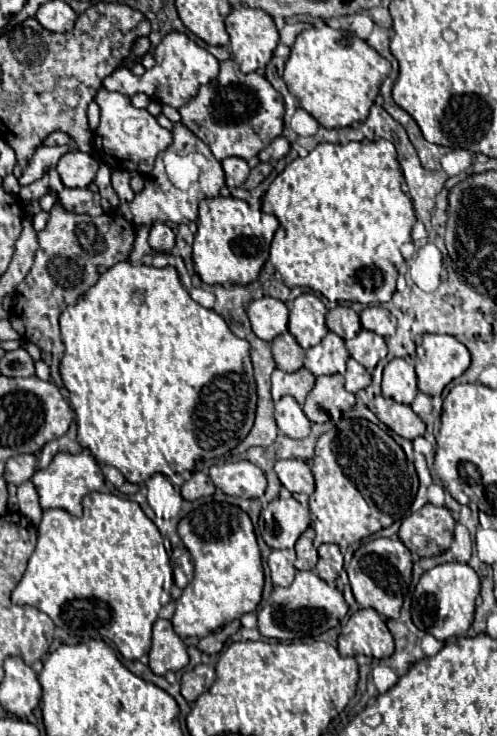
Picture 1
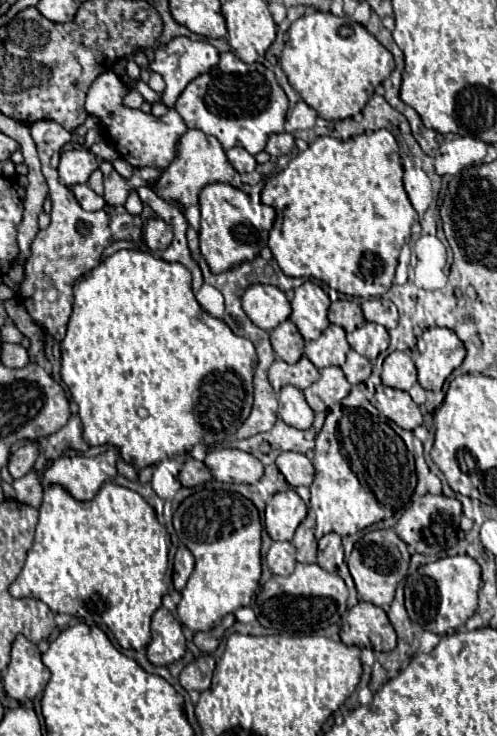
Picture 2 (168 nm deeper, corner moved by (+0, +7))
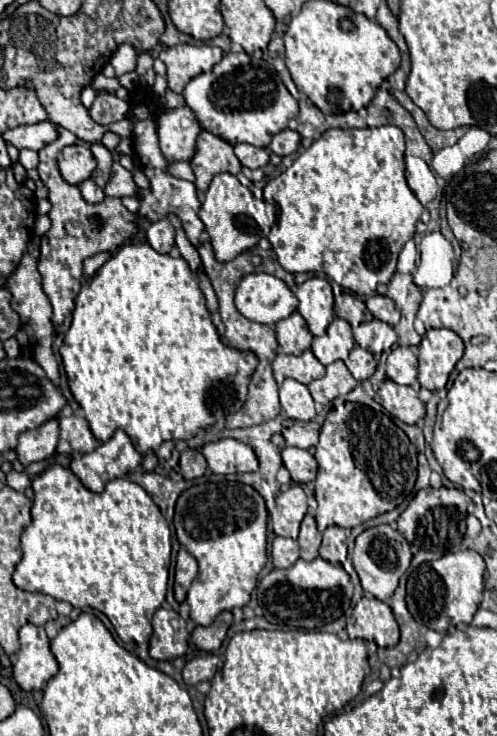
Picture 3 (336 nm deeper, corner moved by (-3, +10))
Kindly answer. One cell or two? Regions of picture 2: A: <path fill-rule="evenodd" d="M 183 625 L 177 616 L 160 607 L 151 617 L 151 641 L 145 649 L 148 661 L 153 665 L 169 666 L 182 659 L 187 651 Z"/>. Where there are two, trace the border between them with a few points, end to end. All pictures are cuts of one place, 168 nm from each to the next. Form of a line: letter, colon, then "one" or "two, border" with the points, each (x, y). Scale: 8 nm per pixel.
A: one

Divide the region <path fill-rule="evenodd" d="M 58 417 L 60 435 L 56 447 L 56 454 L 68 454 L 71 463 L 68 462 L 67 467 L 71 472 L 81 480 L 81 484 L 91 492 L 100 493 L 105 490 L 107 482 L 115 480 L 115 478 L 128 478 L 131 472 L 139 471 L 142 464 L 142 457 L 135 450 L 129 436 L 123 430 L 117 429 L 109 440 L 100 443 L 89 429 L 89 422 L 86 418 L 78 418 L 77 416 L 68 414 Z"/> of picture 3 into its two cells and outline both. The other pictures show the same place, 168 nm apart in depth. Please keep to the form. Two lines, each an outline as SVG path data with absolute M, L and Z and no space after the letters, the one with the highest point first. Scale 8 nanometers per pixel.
M68 414L58 417L60 435L56 447L56 454L68 454L67 457L75 453L93 452L98 448L100 441L91 433L89 422L86 418L78 418L77 416Z
M117 429L117 431L109 437L109 440L100 443L98 448L95 448L93 452L71 454L69 459L72 458L73 460L71 460L71 463L68 462L67 467L81 480L81 484L83 484L87 490L95 493L103 492L107 482L115 480L115 478L128 478L131 472L135 473L139 471L141 468L140 465L142 464L141 454L135 450L129 436L120 429Z

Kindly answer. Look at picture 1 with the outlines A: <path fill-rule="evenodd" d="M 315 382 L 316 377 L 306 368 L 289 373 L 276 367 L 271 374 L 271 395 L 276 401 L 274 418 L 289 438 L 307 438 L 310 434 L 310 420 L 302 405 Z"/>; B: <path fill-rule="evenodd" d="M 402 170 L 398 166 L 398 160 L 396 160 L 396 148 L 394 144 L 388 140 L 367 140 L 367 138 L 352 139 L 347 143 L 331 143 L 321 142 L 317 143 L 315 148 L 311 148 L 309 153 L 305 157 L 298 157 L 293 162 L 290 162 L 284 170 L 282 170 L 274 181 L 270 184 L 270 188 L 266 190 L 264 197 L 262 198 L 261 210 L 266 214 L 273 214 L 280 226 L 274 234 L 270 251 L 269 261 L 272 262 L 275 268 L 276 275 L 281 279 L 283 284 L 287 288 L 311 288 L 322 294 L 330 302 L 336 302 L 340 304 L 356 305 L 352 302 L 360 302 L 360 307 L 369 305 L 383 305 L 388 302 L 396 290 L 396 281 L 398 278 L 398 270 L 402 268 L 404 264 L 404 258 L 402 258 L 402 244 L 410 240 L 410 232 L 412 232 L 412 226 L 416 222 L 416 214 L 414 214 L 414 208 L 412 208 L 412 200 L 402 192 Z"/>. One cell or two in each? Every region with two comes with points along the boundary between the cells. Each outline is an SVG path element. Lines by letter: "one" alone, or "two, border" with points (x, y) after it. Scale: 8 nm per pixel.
A: two, border (276, 402), (284, 395), (289, 395), (301, 407)
B: one

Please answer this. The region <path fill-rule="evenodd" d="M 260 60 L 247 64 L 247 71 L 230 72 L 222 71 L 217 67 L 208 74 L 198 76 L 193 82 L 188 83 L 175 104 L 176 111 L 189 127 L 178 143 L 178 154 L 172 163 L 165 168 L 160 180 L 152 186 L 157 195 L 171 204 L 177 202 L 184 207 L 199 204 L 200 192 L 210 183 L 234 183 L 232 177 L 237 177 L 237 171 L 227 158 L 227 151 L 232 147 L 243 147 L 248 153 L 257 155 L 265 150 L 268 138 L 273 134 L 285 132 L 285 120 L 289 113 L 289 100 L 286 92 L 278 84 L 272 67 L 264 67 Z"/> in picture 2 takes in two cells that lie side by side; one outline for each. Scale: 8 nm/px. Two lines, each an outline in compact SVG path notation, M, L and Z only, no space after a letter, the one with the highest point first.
M260 60L247 64L245 73L222 71L215 67L208 74L198 76L193 82L188 83L185 91L182 91L178 97L175 104L176 111L190 129L198 129L218 139L225 152L232 147L243 147L248 153L257 155L265 150L270 136L285 132L285 120L290 111L288 96L278 84L272 67L266 69L262 63L264 61Z
M190 129L182 135L178 143L178 154L172 163L165 168L160 180L152 186L157 195L171 204L177 202L184 207L192 207L199 204L200 192L210 183L234 183L232 177L237 177L237 171L230 164L222 145L213 135L206 135L198 129Z

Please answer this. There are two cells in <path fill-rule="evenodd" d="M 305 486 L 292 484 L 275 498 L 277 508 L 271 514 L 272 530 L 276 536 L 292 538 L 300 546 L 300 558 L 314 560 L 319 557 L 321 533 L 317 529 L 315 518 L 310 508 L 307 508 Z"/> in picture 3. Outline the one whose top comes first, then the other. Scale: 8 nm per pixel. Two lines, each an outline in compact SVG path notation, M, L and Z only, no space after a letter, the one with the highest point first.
M294 483L275 498L277 508L271 514L269 526L273 526L272 530L275 530L276 536L298 541L303 517L310 511L310 508L307 508L307 496L303 490L306 490L305 486Z
M309 511L309 513L303 517L303 521L300 525L298 543L300 546L300 558L303 560L310 561L319 557L319 546L321 546L322 538L315 521L312 512Z

